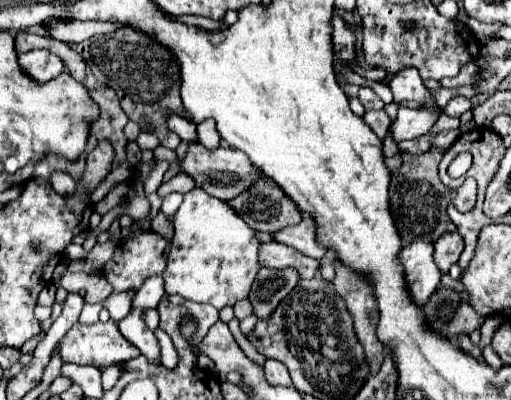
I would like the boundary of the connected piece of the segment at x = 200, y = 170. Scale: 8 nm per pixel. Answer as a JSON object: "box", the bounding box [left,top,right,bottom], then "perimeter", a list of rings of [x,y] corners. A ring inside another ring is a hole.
{"box":[181,142,259,200],"perimeter":[[[193,142],[187,146],[185,158],[181,162],[181,170],[195,180],[197,188],[203,188],[207,194],[221,198],[221,200],[235,198],[237,194],[241,194],[243,190],[247,190],[251,186],[251,180],[255,180],[259,176],[259,170],[239,150],[235,150],[235,148],[207,150],[199,142]]]}

